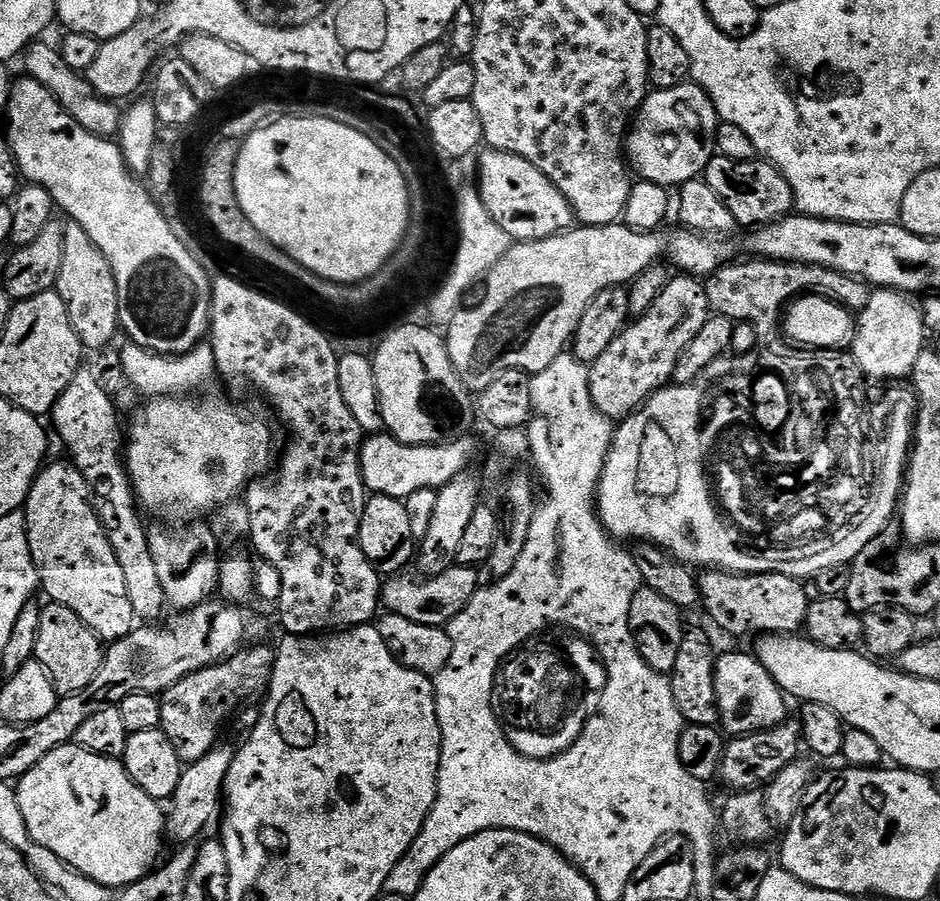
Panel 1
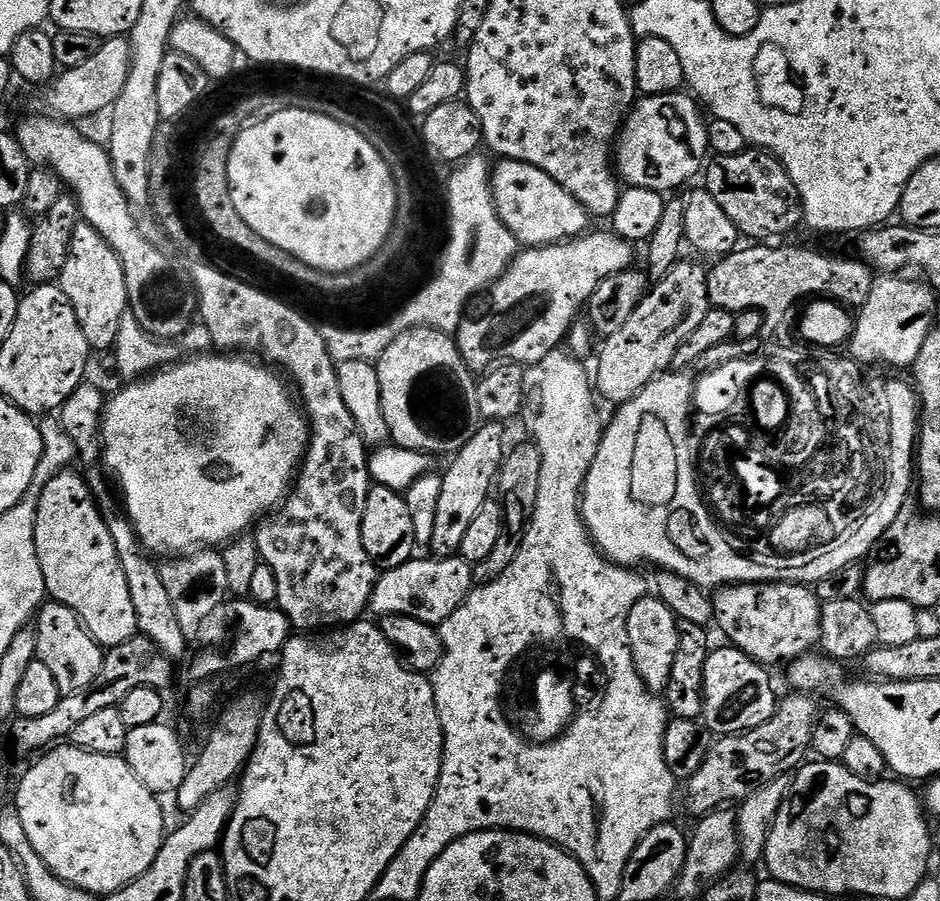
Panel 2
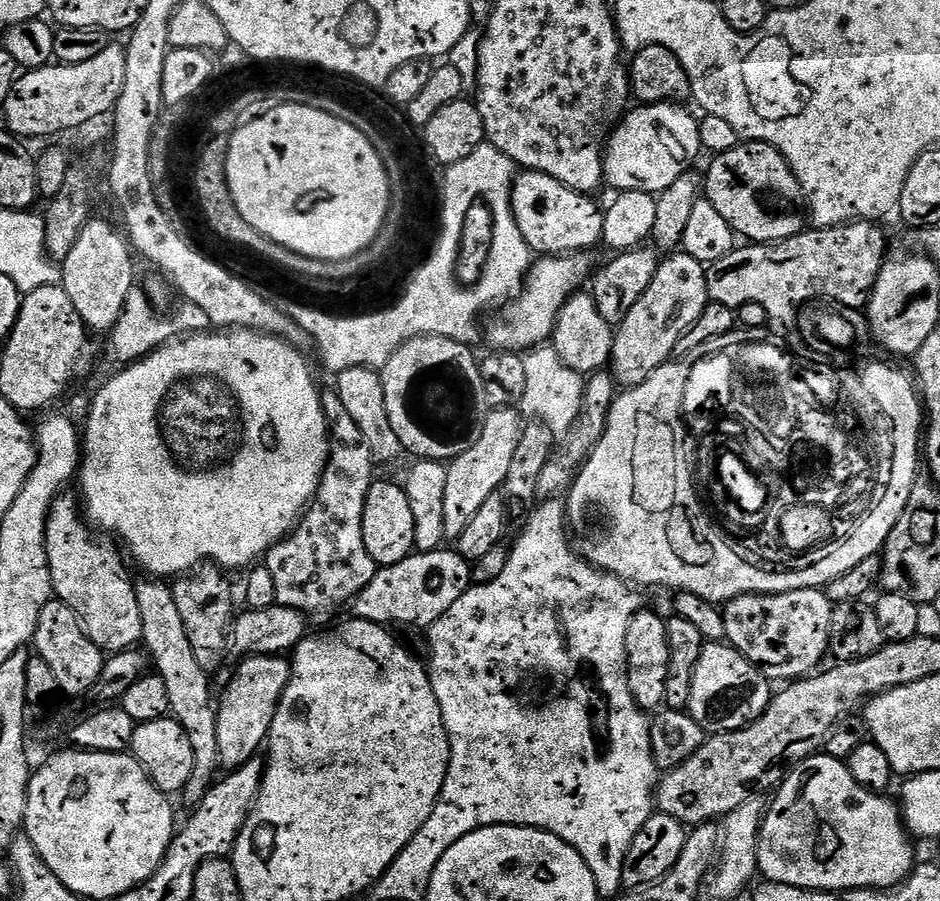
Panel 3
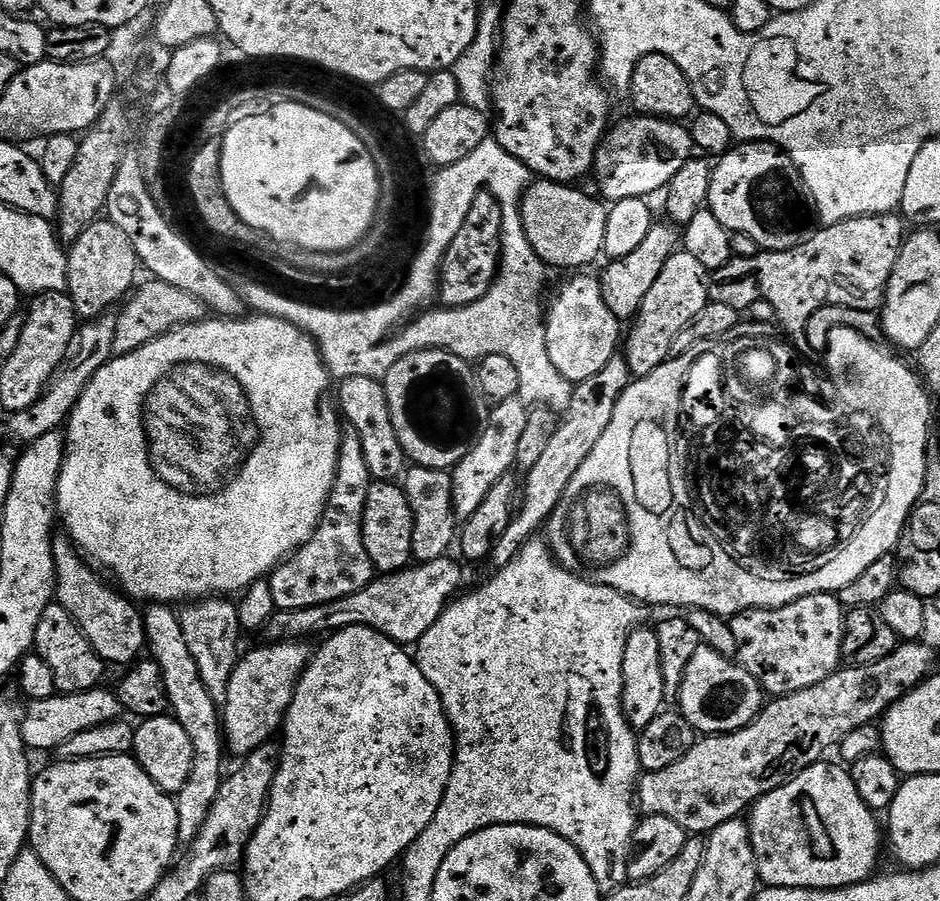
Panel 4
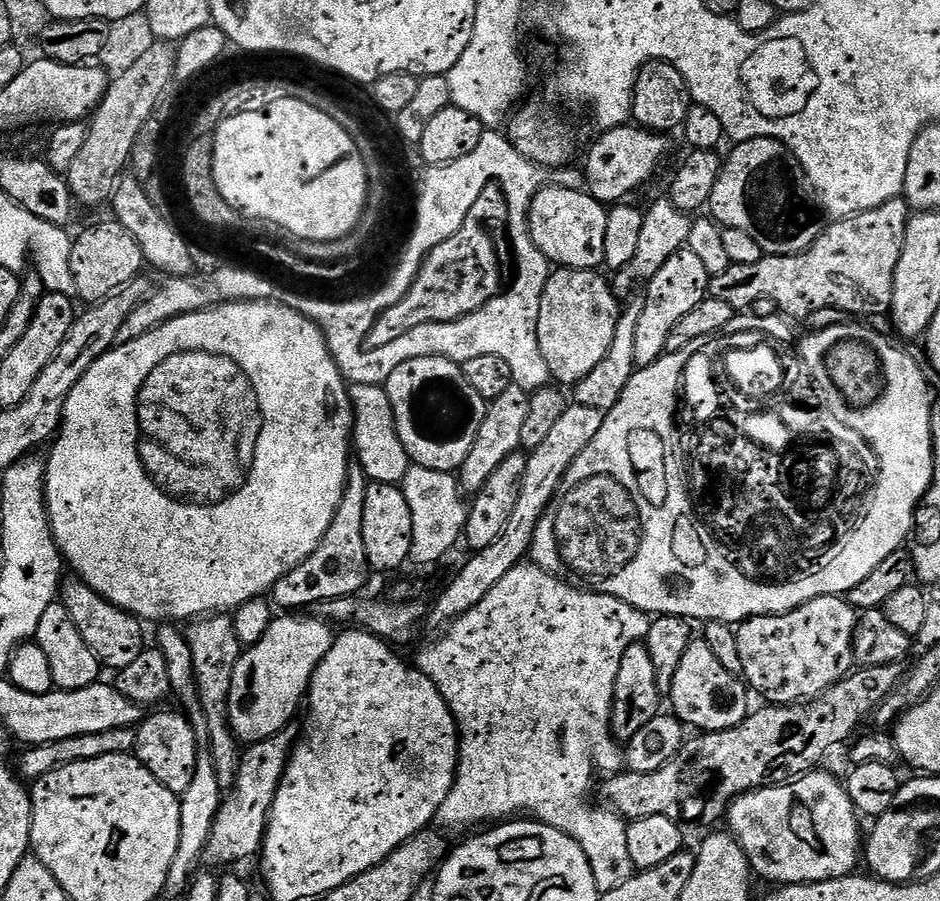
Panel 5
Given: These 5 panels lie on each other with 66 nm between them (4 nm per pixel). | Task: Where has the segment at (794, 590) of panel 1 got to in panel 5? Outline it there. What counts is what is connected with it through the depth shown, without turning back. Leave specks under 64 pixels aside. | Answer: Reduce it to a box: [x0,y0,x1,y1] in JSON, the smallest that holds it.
[735,596,858,705]

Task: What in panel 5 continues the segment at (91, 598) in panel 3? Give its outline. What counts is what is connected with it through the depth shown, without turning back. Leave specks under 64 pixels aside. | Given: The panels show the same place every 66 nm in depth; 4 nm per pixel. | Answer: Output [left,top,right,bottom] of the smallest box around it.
[62,578,146,670]

